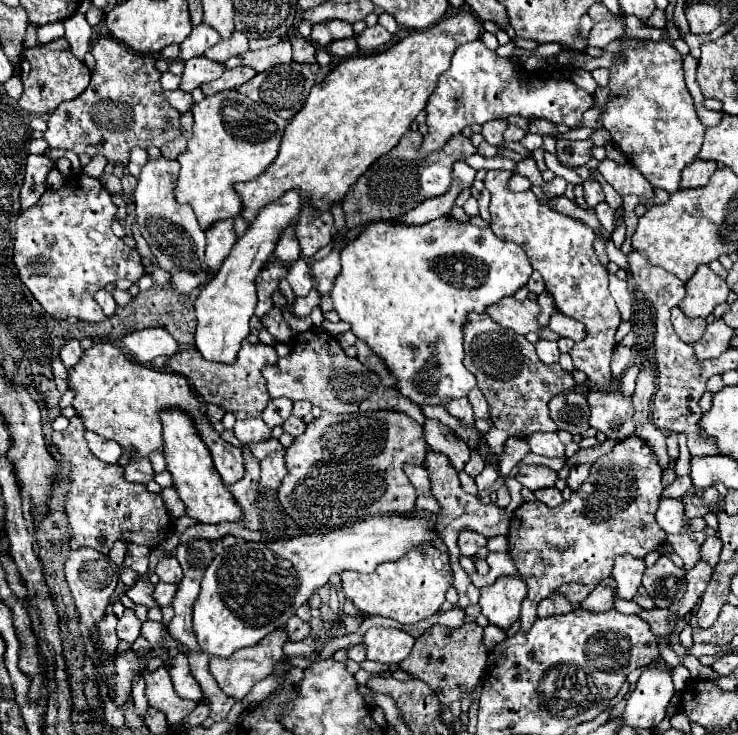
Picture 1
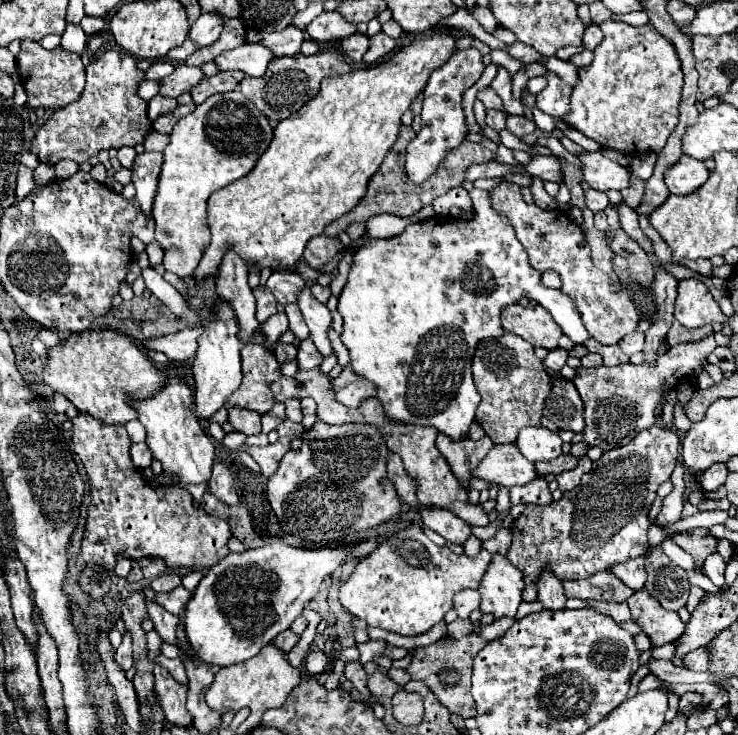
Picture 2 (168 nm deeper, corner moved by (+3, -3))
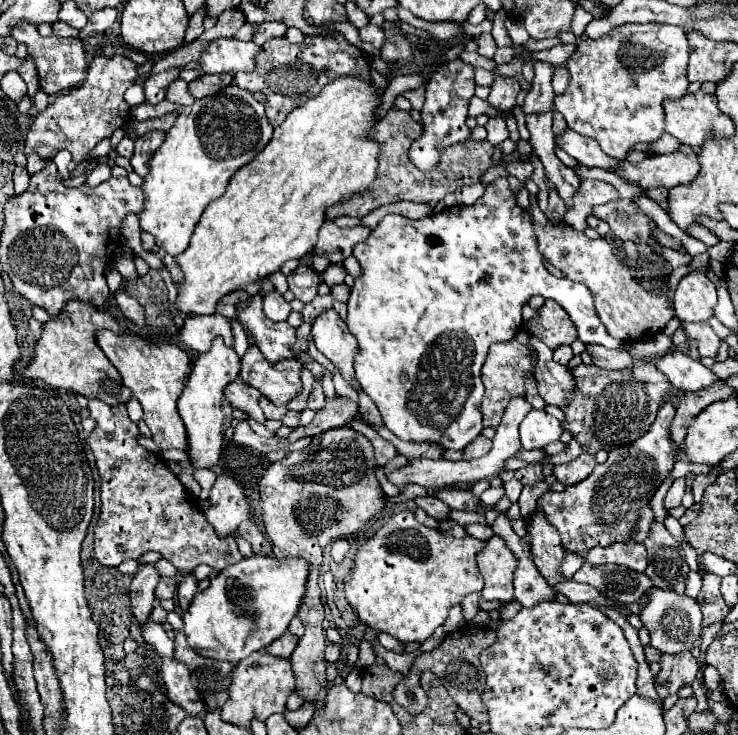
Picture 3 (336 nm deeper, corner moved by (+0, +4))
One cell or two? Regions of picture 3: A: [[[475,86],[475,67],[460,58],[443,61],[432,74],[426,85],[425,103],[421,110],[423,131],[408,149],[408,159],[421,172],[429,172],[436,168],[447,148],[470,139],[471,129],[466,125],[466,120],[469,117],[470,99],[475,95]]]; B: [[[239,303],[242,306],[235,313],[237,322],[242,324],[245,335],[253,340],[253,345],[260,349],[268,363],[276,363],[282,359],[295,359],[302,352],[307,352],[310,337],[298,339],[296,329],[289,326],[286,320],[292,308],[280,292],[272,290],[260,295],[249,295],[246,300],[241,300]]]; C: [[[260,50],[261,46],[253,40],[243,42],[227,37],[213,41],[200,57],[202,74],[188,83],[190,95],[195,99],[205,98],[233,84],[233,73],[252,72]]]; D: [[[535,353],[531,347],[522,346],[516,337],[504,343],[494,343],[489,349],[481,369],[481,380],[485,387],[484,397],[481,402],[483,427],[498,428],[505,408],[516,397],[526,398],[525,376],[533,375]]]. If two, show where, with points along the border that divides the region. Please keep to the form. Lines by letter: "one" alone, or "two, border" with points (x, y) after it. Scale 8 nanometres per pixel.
A: one
B: two, border (262, 294), (263, 313), (274, 322), (285, 320)
C: two, border (233, 72), (217, 73), (202, 73)
D: one

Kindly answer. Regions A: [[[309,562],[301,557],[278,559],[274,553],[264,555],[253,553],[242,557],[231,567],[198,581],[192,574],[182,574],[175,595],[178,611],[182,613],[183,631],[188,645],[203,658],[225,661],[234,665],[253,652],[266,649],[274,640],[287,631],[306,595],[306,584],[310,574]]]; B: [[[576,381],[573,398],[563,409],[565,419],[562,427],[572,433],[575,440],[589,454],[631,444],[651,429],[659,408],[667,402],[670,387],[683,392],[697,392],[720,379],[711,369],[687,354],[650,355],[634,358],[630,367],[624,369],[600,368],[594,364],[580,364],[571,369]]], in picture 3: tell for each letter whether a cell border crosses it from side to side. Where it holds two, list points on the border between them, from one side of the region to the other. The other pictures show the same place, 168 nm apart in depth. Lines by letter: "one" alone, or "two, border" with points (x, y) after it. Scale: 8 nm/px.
A: two, border (209, 578), (208, 584), (193, 596), (183, 613)
B: two, border (663, 356), (655, 365), (672, 385)

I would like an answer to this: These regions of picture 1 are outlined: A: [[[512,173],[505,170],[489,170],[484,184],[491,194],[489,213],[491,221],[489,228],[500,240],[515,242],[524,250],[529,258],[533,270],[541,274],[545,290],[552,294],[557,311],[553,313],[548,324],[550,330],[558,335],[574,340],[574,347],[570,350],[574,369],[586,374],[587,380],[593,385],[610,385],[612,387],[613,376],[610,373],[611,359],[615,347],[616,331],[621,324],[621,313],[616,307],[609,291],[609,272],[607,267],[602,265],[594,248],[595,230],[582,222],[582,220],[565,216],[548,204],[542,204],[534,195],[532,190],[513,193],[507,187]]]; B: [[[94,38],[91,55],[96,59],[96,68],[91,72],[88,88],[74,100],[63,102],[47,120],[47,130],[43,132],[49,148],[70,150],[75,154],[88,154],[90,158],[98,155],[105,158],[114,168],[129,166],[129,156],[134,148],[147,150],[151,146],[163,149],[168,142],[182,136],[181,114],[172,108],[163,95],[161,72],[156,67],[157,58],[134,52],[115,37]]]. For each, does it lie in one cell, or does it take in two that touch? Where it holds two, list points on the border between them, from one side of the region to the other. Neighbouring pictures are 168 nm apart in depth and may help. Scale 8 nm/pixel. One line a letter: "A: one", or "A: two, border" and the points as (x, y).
A: two, border (557, 311), (560, 311), (568, 318), (575, 319), (584, 327), (584, 337), (575, 343)
B: one

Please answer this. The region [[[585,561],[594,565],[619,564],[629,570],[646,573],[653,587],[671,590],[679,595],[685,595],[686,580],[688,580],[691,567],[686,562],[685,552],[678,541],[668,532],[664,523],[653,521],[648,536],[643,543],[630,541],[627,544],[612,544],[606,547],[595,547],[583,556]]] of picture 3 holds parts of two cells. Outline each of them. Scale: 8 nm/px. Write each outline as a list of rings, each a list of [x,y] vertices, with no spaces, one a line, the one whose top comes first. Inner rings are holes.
[[[653,521],[643,546],[648,561],[645,573],[653,587],[685,595],[691,567],[686,562],[684,549],[671,536],[664,523]]]
[[[630,541],[627,544],[612,544],[606,547],[595,547],[583,556],[585,561],[594,565],[619,564],[629,570],[645,573],[648,565],[647,551],[643,543]]]

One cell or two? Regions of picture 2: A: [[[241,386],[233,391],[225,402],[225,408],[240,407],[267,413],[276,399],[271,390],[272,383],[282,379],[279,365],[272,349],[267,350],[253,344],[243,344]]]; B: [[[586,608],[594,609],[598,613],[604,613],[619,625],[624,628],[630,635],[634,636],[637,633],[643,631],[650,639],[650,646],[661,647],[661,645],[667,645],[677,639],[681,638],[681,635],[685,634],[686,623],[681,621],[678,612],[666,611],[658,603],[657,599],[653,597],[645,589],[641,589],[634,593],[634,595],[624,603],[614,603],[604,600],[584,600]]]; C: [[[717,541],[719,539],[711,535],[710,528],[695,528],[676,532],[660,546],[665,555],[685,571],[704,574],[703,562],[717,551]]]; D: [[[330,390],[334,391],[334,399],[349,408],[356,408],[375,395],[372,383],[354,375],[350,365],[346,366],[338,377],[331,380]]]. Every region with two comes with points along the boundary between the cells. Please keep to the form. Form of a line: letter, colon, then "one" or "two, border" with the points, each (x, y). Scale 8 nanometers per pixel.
A: one
B: two, border (626, 602), (631, 619), (642, 630)
C: two, border (669, 538), (683, 548), (701, 567)
D: one

